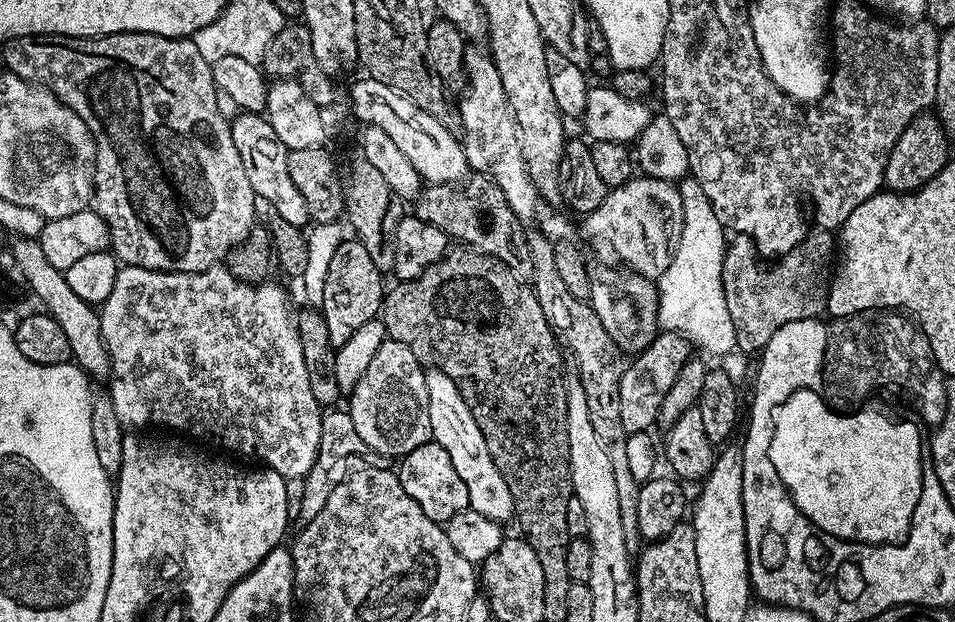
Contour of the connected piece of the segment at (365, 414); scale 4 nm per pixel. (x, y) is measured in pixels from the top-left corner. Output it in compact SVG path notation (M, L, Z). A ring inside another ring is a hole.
M385 339L378 354L366 366L366 374L350 393L346 411L353 416L354 428L368 450L380 456L403 458L410 450L432 440L428 409L428 378L425 369L402 342Z

